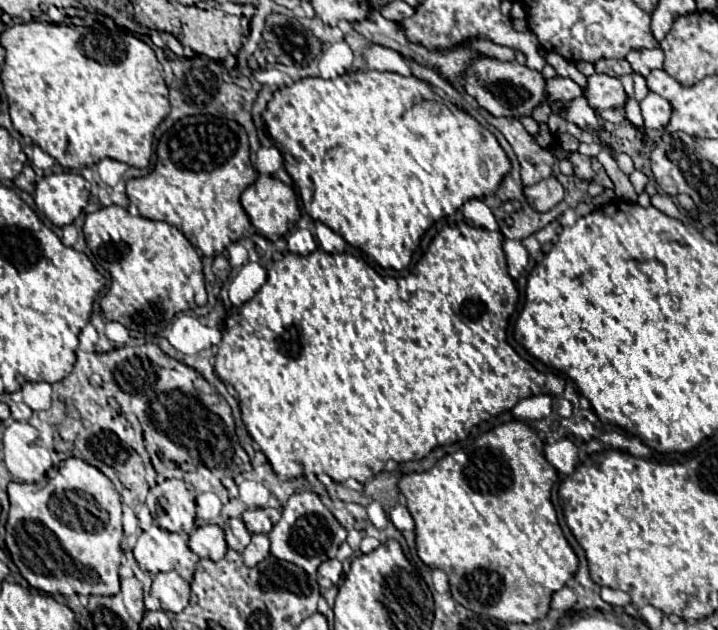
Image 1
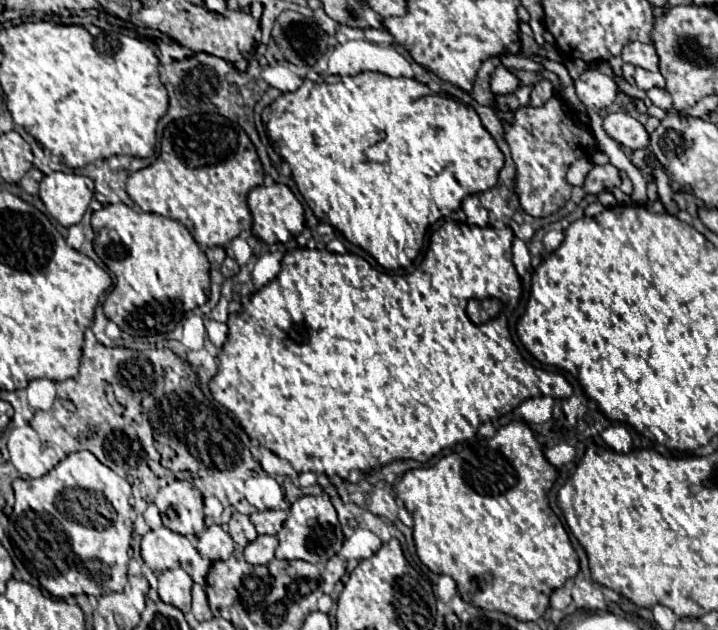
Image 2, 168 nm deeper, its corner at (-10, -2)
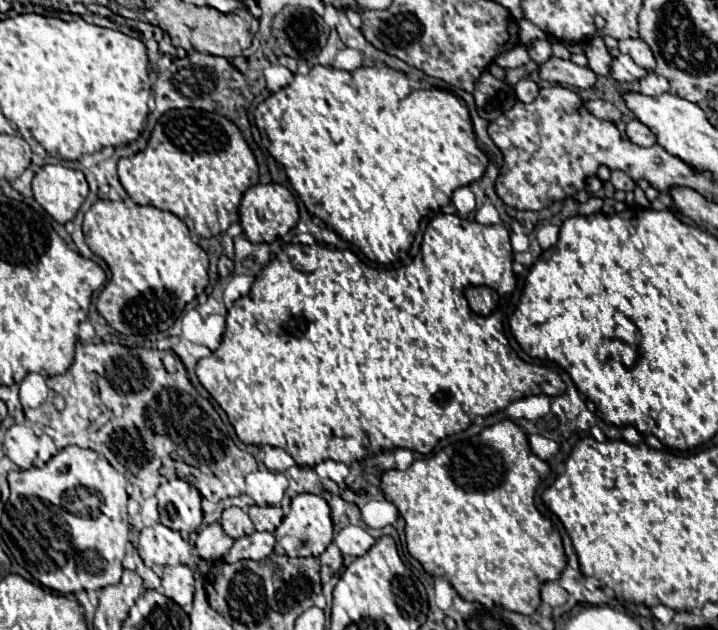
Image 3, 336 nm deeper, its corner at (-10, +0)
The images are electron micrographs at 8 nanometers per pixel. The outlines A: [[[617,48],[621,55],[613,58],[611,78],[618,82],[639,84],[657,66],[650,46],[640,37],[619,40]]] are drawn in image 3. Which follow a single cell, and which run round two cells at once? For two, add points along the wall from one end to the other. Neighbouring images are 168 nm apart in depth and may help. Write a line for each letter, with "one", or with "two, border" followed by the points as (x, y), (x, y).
A: two, border (621, 54), (627, 53), (648, 72)

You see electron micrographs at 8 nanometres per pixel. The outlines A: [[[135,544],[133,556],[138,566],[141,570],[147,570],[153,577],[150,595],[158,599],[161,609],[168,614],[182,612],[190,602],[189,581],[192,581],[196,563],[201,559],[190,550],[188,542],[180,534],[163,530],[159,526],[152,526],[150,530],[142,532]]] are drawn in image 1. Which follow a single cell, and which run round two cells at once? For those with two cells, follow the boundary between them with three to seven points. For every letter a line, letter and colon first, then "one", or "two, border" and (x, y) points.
A: two, border (152, 576), (157, 571), (173, 569), (188, 581)

